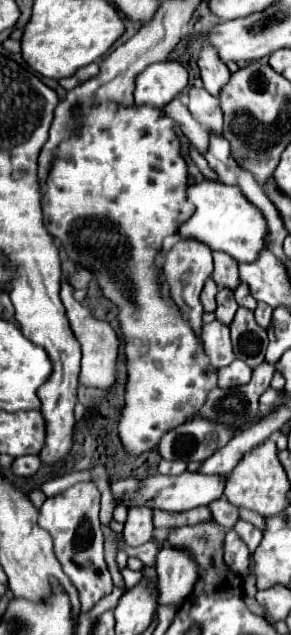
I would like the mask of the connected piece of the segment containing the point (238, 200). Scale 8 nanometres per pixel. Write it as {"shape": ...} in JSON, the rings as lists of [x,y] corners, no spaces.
{"shape":[[[202,181],[198,185],[188,187],[188,201],[196,207],[194,215],[180,227],[182,237],[198,239],[206,245],[210,245],[212,251],[226,251],[232,255],[238,263],[254,263],[258,259],[260,251],[268,247],[268,225],[262,217],[262,211],[254,207],[238,187],[226,185],[226,183],[212,183]]]}

